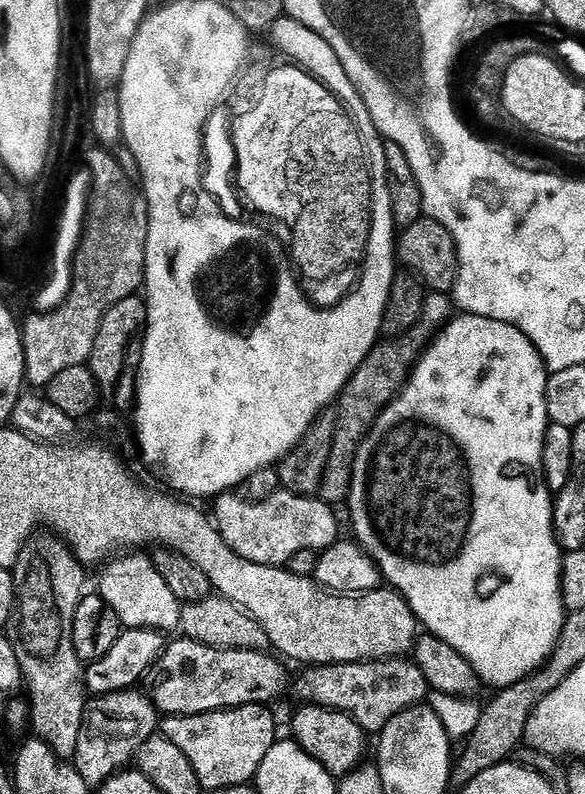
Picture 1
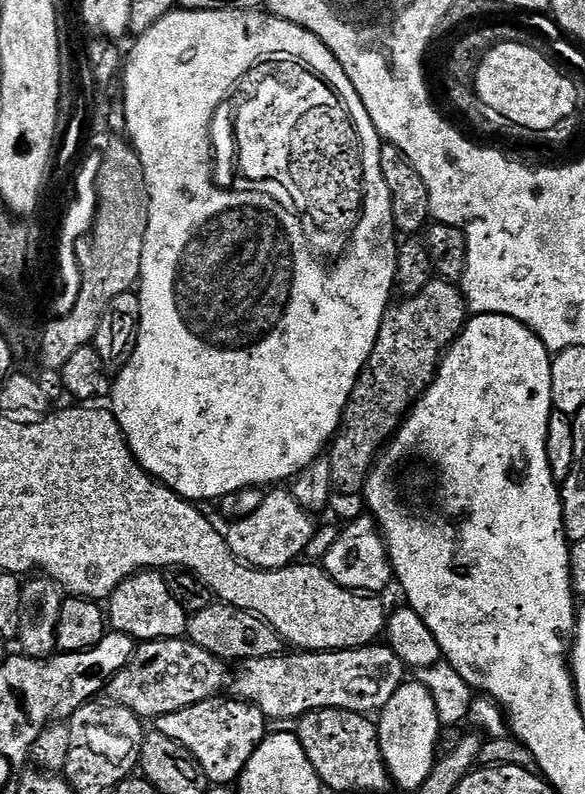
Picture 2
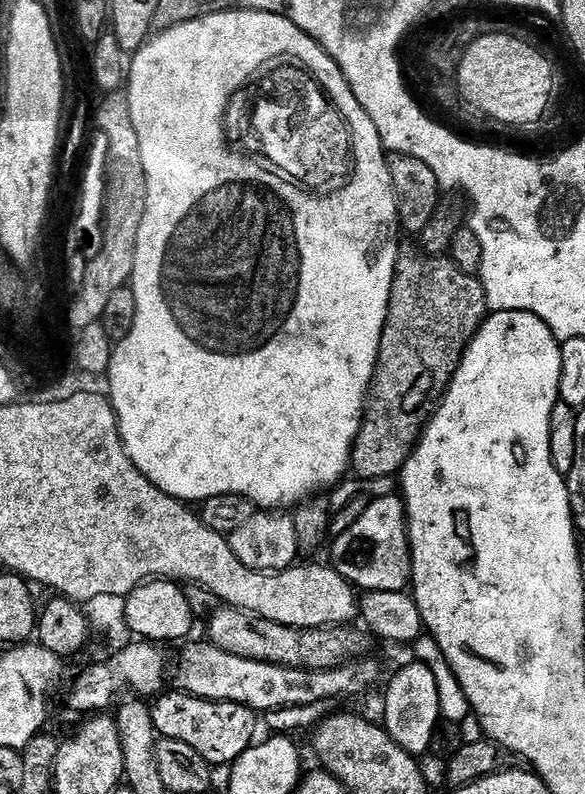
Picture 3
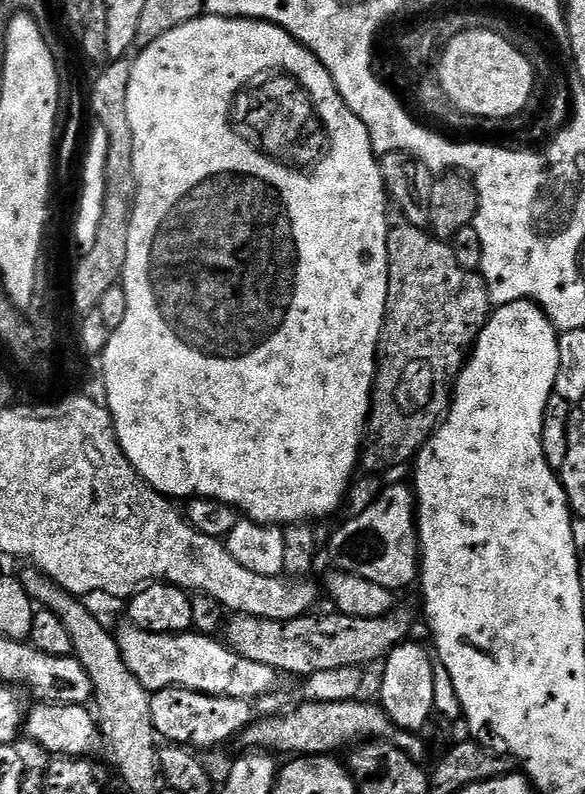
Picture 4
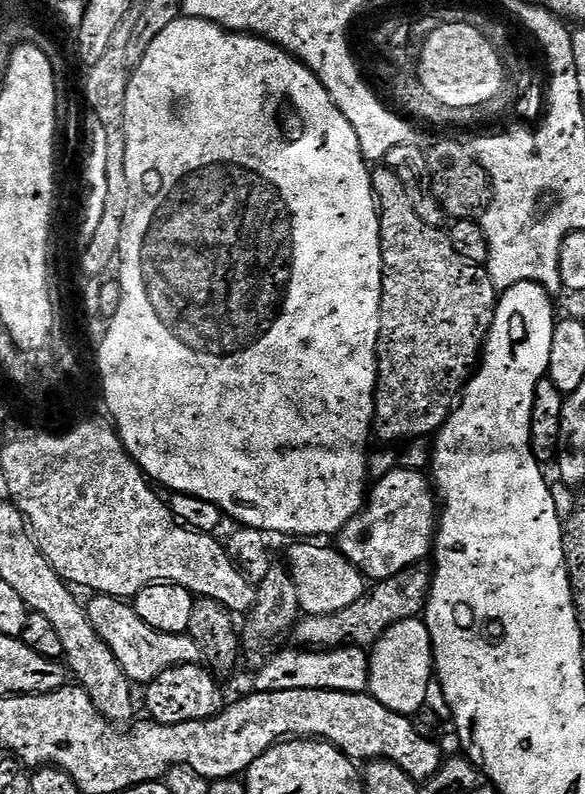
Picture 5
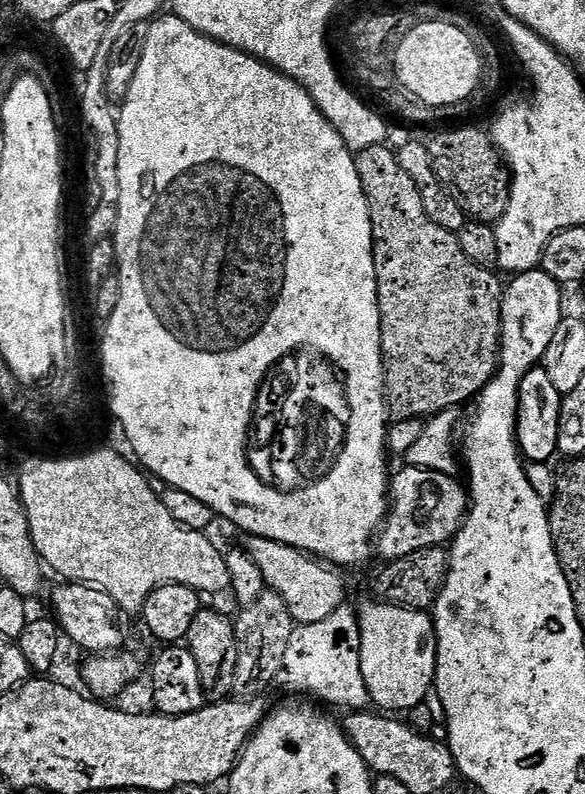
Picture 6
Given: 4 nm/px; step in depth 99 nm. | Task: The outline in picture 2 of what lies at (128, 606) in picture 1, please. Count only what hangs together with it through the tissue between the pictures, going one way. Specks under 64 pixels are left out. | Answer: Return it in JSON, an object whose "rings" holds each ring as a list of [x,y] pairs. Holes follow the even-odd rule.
{"rings":[[[145,570],[134,573],[130,578],[123,580],[106,600],[106,620],[111,631],[131,636],[137,642],[181,639],[187,633],[189,615],[189,612],[178,602],[178,598],[174,598],[170,586],[164,580],[164,572],[160,570]]]}

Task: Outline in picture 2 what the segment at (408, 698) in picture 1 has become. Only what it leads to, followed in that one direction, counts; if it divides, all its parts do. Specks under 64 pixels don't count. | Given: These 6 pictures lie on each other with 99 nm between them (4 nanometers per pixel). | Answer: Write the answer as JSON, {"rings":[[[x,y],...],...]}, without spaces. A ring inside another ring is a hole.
{"rings":[[[387,646],[346,648],[342,652],[300,650],[292,654],[296,656],[284,655],[245,660],[230,680],[230,688],[236,691],[233,693],[258,705],[269,721],[295,721],[307,712],[320,712],[324,708],[376,714],[406,680],[404,661]]]}

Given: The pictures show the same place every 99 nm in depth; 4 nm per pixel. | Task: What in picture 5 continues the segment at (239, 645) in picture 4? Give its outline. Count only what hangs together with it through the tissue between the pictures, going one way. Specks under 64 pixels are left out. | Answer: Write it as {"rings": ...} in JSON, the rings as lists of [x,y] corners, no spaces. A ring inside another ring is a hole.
{"rings":[[[421,562],[402,570],[402,574],[394,574],[394,578],[386,578],[371,585],[370,591],[354,606],[346,606],[346,610],[338,610],[325,616],[304,616],[294,629],[295,643],[308,650],[327,650],[355,646],[367,649],[403,620],[415,620],[428,607],[428,596],[432,593],[433,569]]]}

